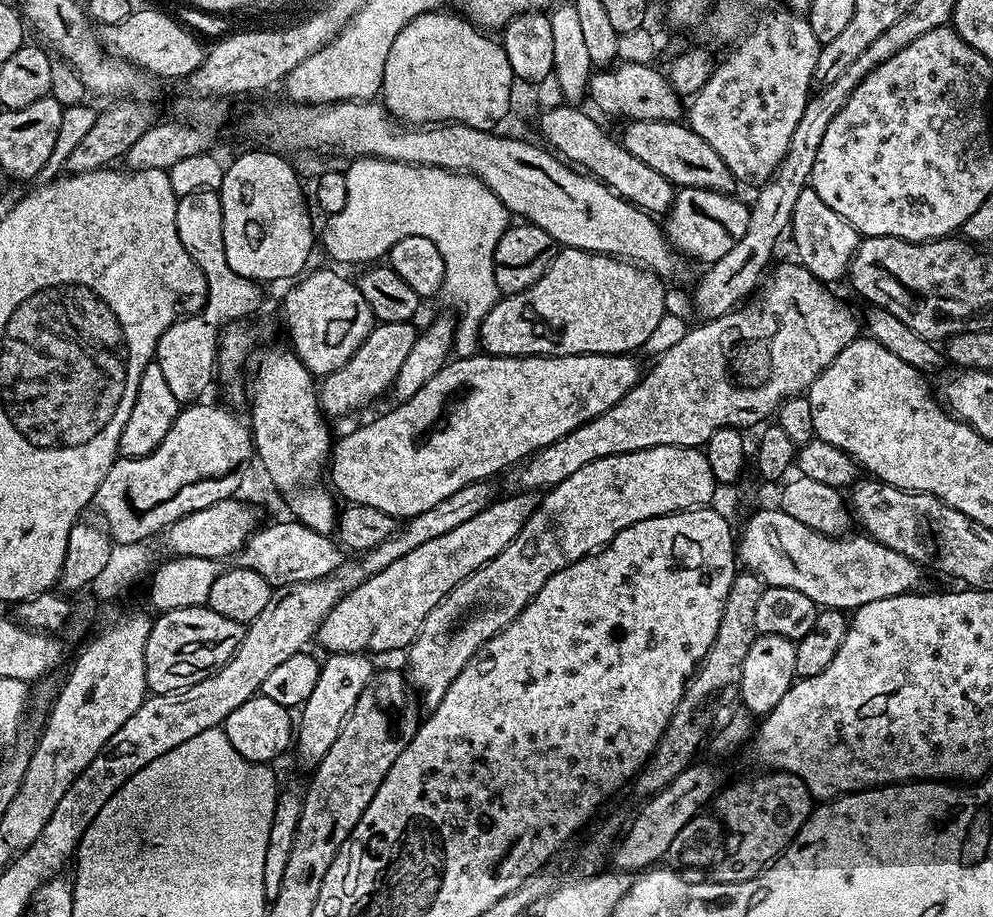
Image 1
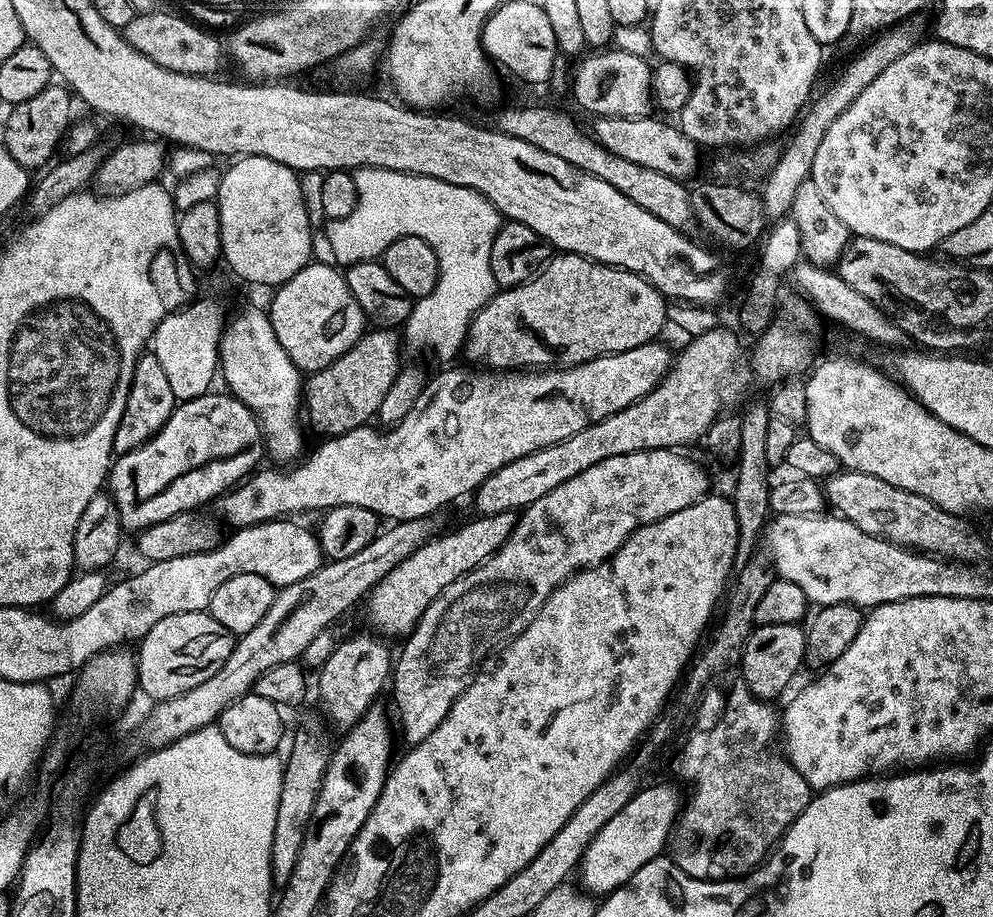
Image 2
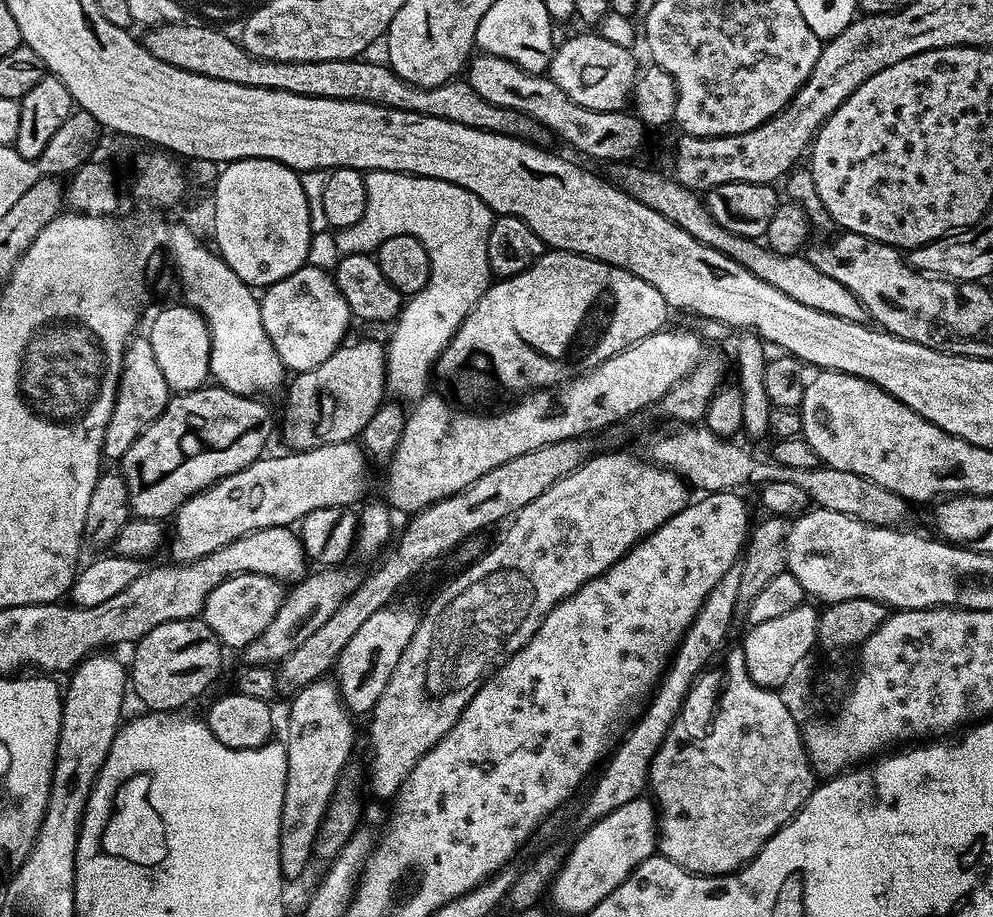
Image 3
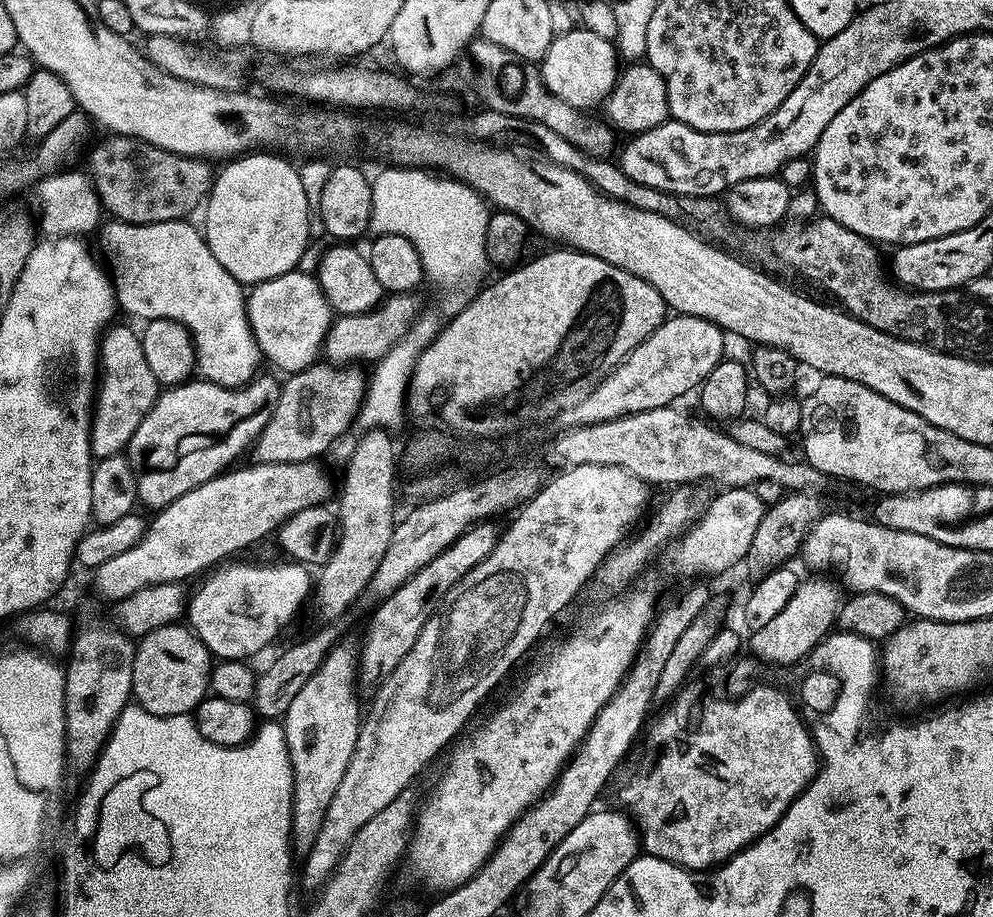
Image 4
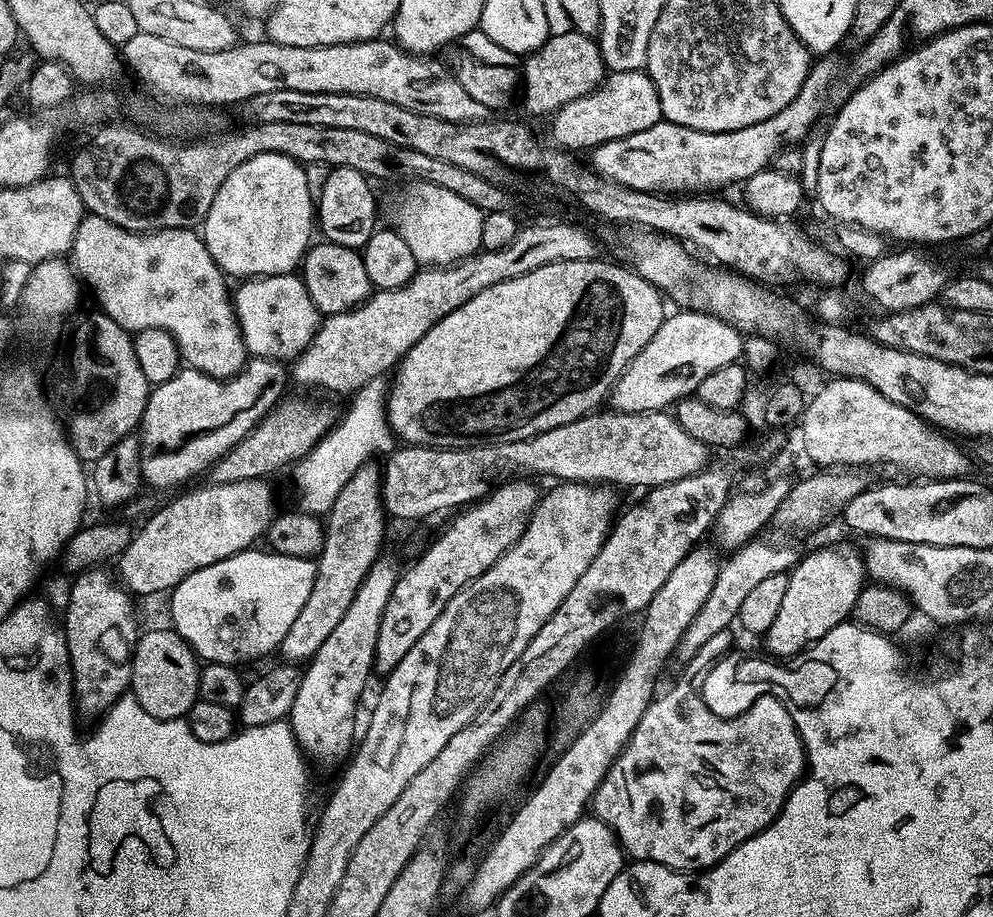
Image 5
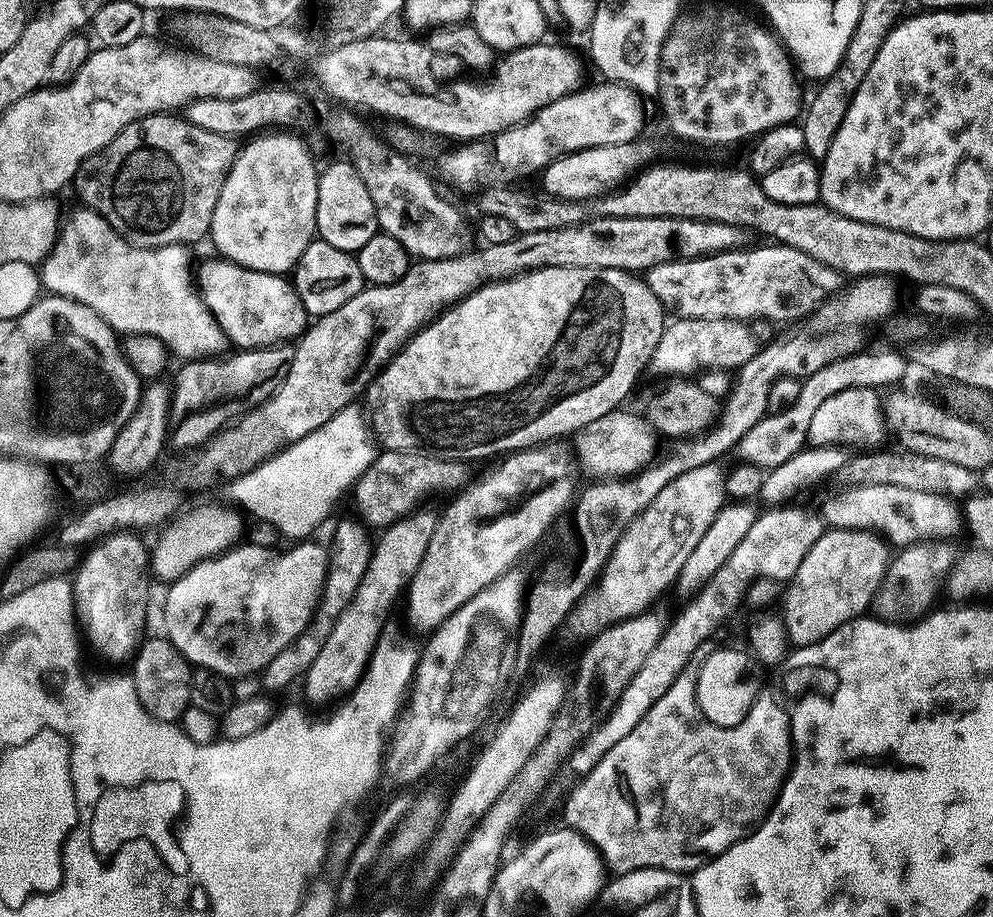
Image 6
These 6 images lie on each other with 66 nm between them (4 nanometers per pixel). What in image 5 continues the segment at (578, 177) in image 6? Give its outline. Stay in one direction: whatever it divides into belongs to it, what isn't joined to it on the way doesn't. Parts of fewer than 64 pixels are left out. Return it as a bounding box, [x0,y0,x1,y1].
[590,58,840,194]

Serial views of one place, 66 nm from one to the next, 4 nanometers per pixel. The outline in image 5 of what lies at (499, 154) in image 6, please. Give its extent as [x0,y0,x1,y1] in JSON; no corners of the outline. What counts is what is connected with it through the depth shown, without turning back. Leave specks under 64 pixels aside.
[551,71,662,150]

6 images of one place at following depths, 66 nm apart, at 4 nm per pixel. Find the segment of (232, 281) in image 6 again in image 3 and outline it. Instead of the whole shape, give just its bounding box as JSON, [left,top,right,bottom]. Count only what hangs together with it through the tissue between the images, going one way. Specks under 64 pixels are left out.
[259,266,354,374]

